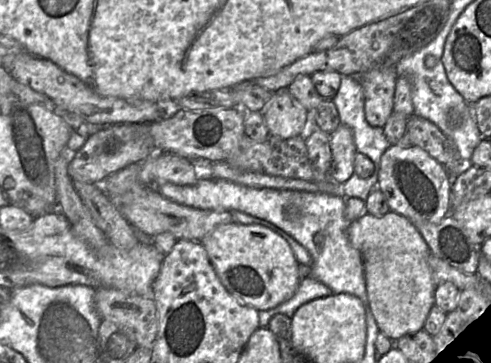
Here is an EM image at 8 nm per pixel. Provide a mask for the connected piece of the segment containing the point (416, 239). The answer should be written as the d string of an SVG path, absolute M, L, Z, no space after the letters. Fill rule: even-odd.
M393 211L381 217L366 214L351 222L348 238L361 254L367 298L379 331L398 340L423 329L435 305L435 285L428 263L431 251L415 225Z

